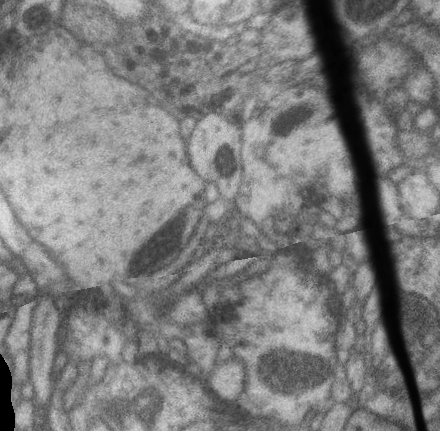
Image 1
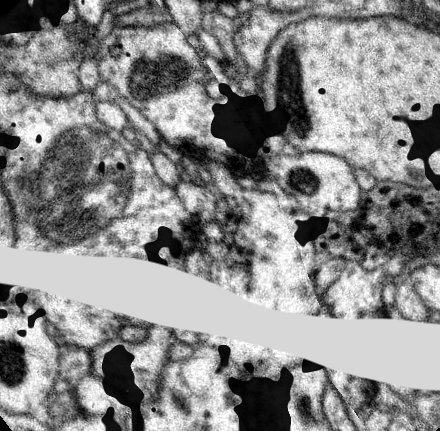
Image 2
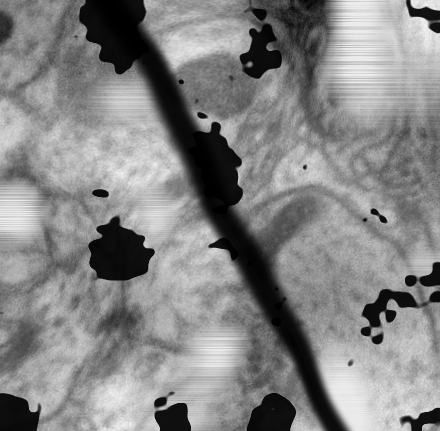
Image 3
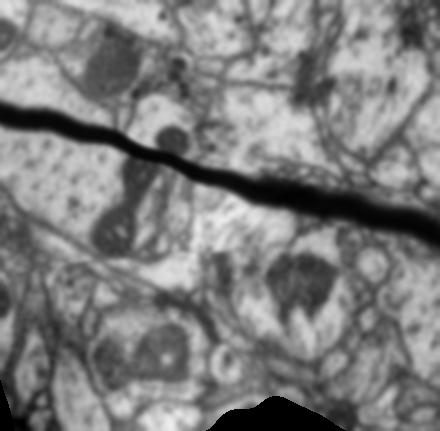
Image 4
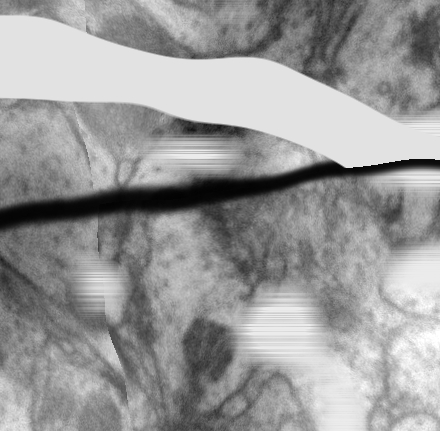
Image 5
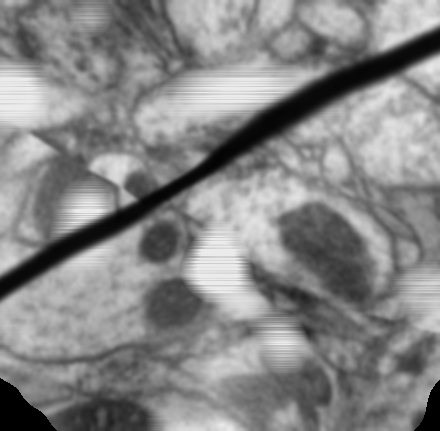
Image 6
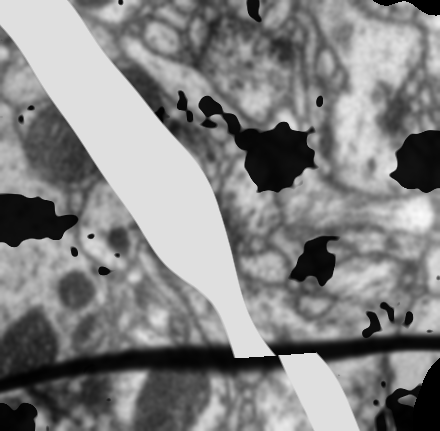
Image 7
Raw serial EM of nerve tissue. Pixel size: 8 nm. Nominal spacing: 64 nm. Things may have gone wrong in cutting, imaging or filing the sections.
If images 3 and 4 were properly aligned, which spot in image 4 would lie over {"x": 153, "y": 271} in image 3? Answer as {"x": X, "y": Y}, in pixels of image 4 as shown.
{"x": 286, "y": 140}

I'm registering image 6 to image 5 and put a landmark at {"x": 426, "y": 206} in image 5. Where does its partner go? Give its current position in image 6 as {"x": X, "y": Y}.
{"x": 334, "y": 9}

